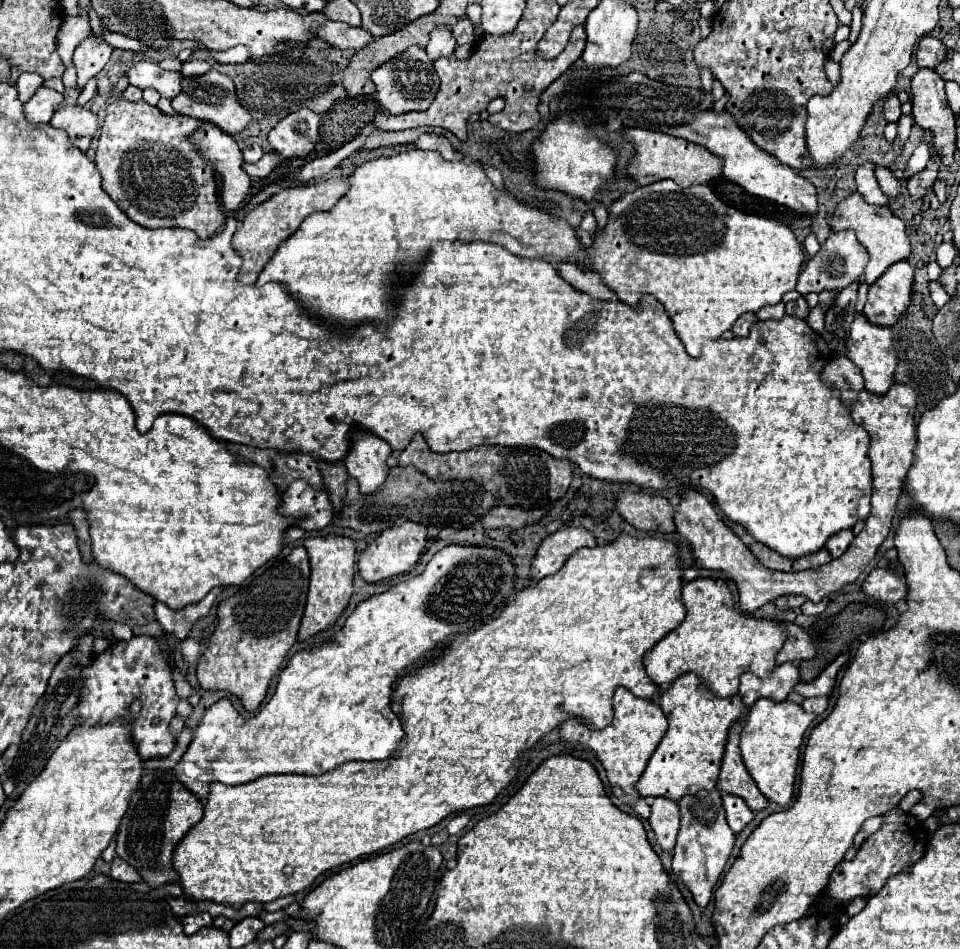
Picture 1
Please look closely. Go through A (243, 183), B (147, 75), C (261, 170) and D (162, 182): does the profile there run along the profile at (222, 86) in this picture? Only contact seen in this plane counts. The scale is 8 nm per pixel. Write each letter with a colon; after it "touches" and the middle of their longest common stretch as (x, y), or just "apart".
A: touches (217, 127)
B: touches (181, 89)
C: apart
D: touches (188, 115)

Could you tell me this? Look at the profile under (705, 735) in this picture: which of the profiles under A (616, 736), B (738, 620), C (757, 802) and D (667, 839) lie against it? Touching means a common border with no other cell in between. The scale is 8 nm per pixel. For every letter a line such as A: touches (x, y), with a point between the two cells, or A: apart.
A: touches (653, 750)
B: touches (704, 684)
C: touches (724, 751)
D: touches (665, 797)

